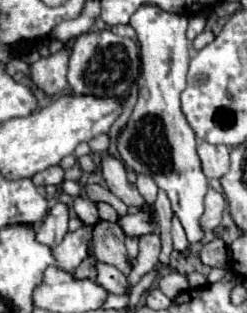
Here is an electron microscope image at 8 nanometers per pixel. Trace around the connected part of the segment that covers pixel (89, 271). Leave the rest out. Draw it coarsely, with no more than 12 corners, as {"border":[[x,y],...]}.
{"border":[[93,255],[81,261],[75,279],[97,281],[97,259]]}

